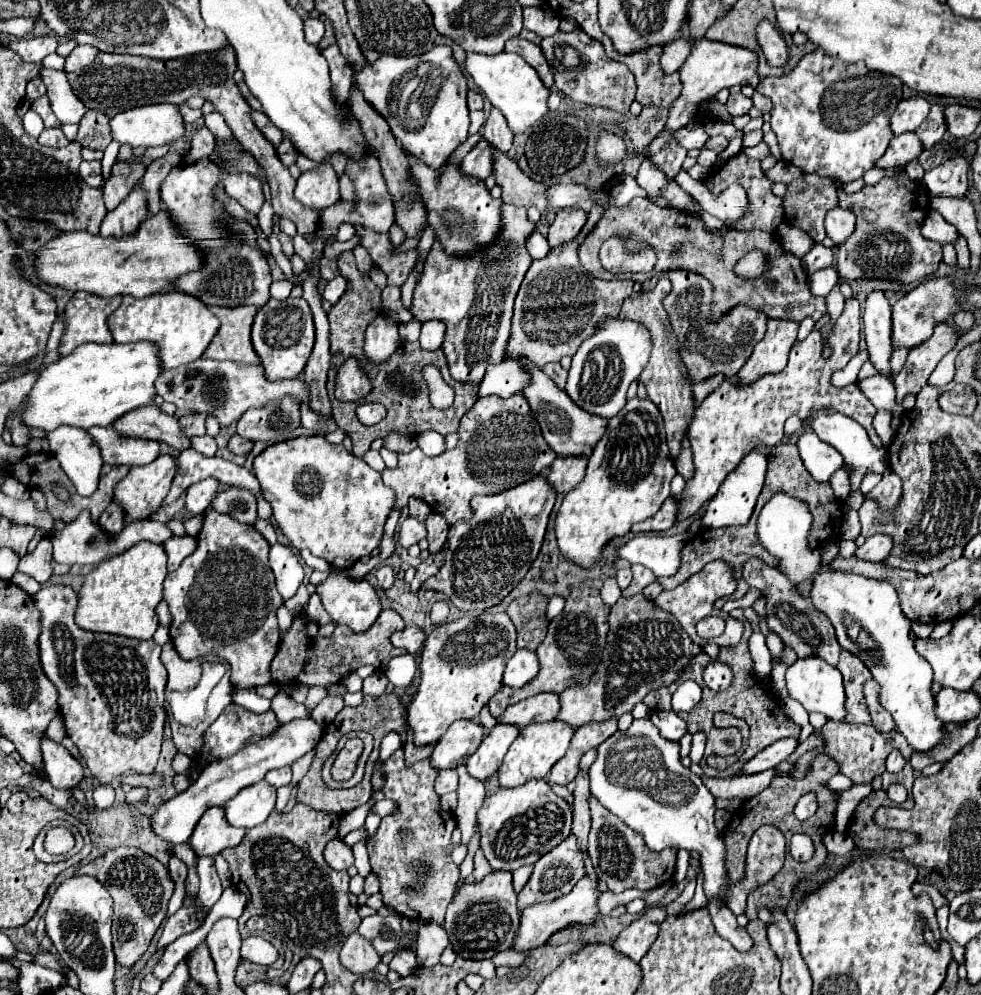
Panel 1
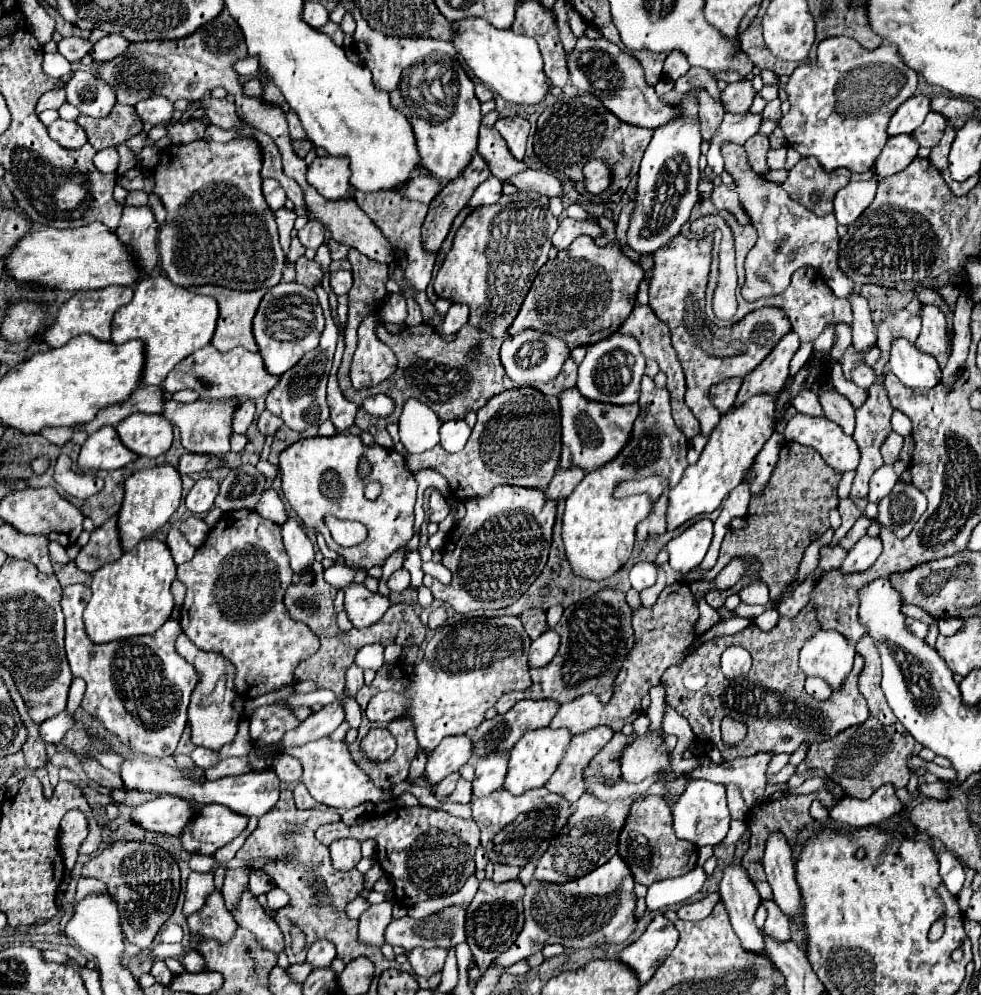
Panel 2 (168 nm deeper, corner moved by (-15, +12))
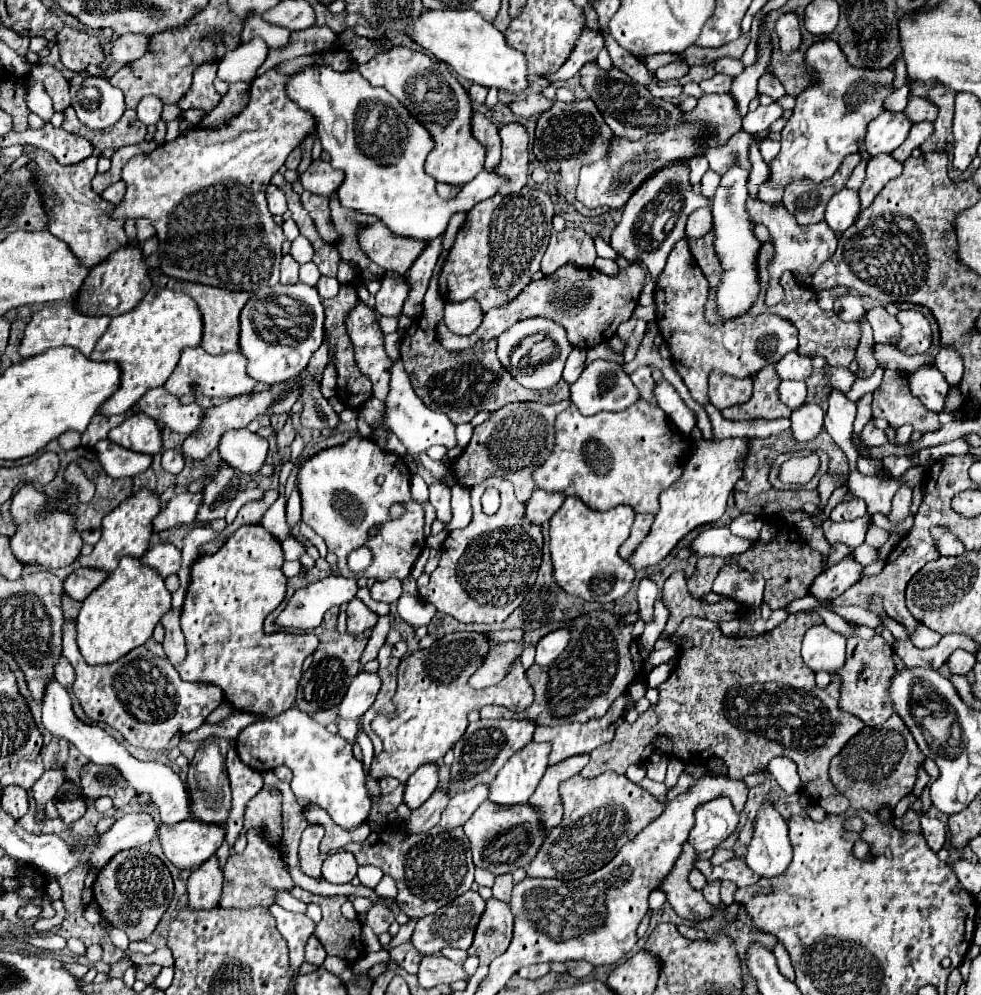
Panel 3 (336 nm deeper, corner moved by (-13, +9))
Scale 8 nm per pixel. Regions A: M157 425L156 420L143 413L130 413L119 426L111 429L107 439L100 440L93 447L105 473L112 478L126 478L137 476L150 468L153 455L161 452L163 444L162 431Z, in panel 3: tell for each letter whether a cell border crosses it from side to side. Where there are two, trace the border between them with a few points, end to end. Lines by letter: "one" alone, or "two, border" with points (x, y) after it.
A: two, border (107, 439), (123, 447), (148, 453), (152, 456)

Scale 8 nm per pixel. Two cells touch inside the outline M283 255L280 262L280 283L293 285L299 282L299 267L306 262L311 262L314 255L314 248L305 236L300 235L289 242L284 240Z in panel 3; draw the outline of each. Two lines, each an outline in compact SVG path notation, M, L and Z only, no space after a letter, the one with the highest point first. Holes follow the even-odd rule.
M300 235L291 241L291 249L289 255L295 259L295 262L298 262L300 265L305 264L306 262L311 262L314 255L314 248L309 240L305 239L305 236Z
M284 240L283 255L280 262L280 283L283 285L293 285L299 282L299 267L300 264L295 262L295 259L289 255L291 249L291 242Z

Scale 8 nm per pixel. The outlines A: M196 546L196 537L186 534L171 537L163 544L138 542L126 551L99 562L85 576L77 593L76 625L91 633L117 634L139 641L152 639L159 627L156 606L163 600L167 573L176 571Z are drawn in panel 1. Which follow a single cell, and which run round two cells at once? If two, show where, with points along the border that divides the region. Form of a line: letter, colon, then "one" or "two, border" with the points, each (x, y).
A: two, border (163, 544), (163, 551), (166, 555), (166, 569), (168, 571)

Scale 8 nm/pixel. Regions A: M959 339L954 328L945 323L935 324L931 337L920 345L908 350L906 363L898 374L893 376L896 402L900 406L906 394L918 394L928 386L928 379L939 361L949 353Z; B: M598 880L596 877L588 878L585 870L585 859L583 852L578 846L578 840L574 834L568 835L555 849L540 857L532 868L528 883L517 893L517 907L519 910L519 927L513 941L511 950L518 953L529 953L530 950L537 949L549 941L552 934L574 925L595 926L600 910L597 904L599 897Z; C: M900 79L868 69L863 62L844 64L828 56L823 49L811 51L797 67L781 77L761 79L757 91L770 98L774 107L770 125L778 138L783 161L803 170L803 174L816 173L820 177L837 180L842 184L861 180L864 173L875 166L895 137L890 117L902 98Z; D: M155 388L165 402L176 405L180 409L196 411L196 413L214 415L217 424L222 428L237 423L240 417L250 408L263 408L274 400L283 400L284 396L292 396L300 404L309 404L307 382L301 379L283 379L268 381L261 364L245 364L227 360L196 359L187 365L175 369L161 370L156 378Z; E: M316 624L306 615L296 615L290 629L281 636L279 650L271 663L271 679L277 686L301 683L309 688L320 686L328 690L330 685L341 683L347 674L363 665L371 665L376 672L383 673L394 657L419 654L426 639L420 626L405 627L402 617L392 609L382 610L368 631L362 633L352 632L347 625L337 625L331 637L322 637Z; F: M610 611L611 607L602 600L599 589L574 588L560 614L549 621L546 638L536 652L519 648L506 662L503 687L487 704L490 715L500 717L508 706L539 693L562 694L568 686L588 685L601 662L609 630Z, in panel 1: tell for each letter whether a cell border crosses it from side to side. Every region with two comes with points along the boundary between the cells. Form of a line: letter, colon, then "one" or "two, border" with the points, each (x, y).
A: one
B: two, border (587, 876), (584, 876), (562, 896), (549, 901), (528, 904), (519, 912)
C: one
D: one
E: two, border (405, 628), (396, 631), (390, 637), (390, 641), (407, 652)
F: two, border (536, 652), (539, 662), (539, 670), (536, 675), (517, 688), (503, 686)

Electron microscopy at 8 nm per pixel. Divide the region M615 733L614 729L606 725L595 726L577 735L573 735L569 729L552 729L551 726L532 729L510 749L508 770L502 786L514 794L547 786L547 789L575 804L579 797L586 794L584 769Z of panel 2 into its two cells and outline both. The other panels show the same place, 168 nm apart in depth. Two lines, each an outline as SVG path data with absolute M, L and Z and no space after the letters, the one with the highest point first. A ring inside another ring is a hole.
M599 725L574 735L565 757L547 781L547 789L575 804L579 797L586 794L584 769L615 733L611 727Z
M551 726L532 729L519 738L510 749L510 759L503 788L514 794L526 793L528 789L546 786L555 770L565 757L574 735L566 728L552 729Z

